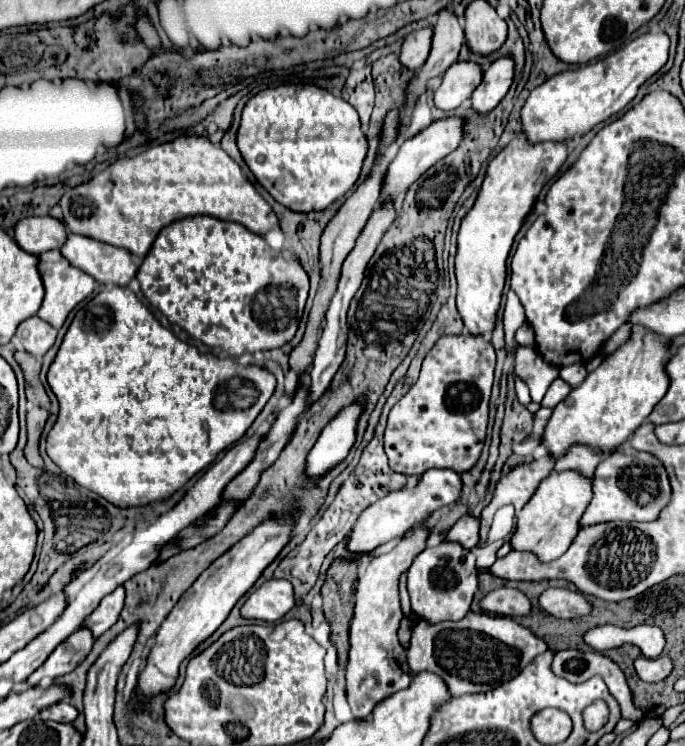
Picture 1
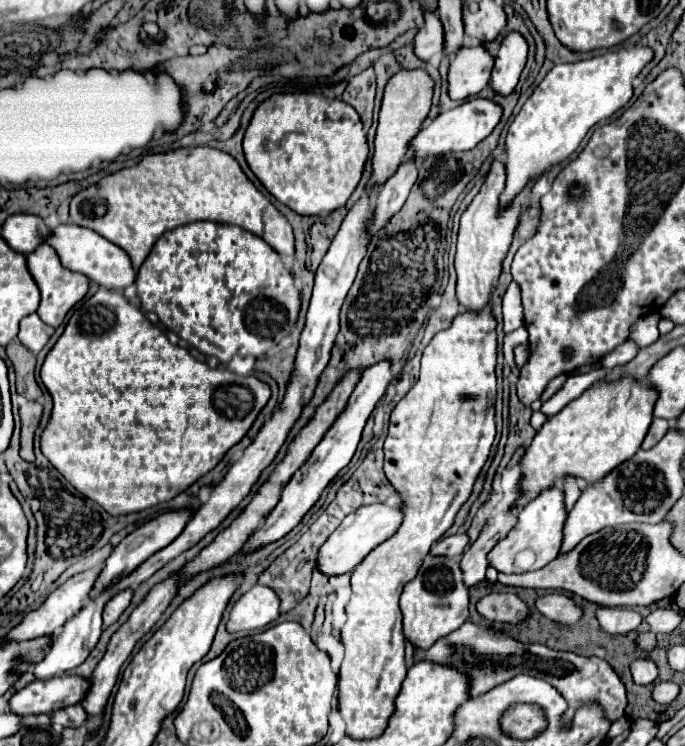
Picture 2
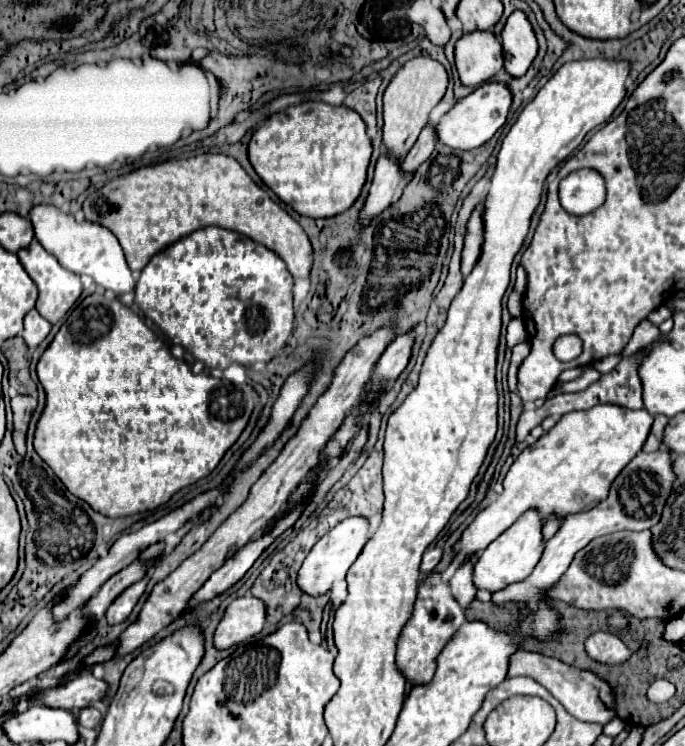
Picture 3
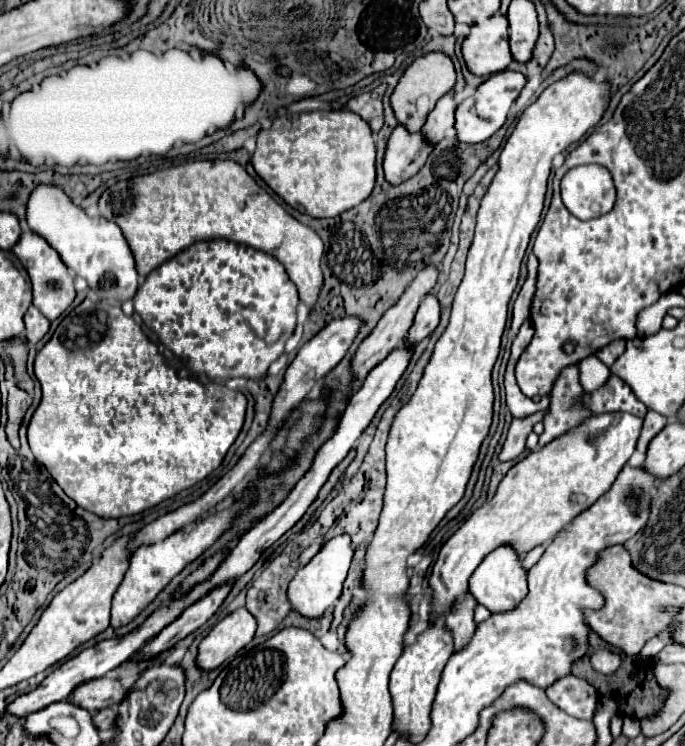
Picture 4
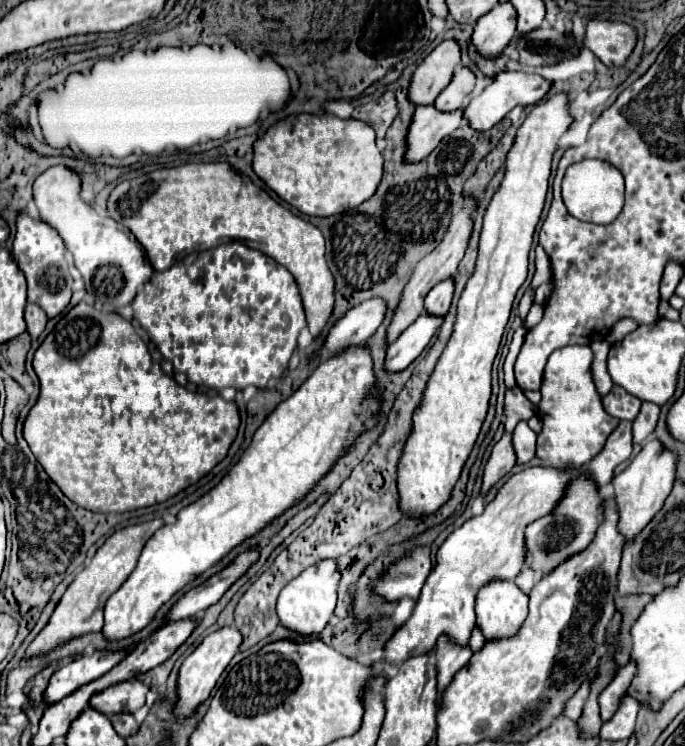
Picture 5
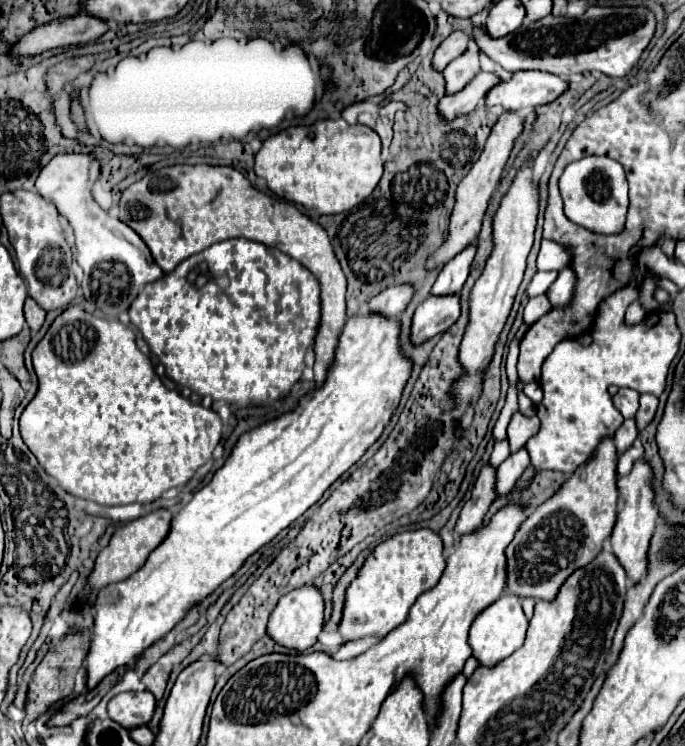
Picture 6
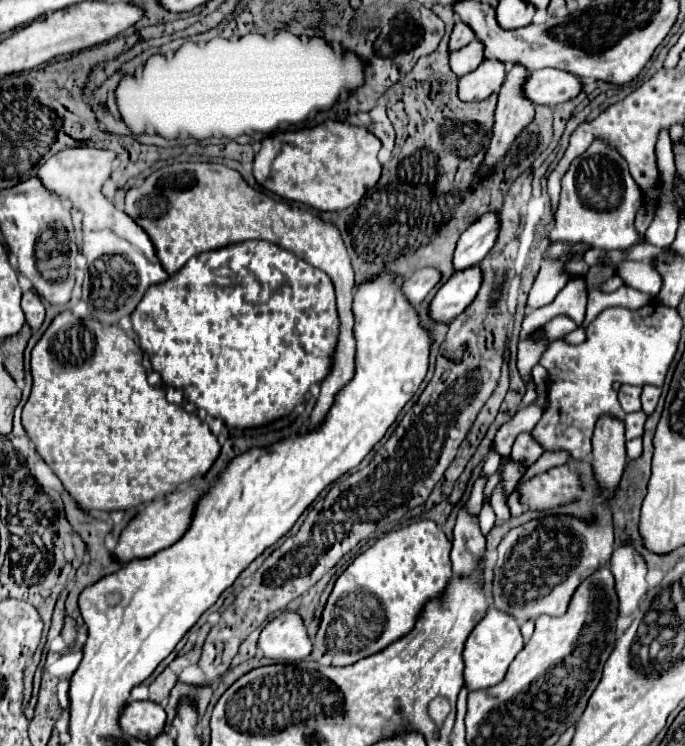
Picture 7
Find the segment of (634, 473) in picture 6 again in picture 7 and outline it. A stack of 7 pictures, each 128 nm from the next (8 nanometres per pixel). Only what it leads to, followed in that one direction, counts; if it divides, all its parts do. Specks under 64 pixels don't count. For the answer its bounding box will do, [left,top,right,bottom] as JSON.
[610,540,646,616]

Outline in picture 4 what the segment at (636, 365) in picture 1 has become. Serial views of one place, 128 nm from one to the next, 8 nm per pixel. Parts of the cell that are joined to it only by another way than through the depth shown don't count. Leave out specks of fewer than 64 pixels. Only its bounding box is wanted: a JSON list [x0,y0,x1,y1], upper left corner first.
[430,412,642,618]

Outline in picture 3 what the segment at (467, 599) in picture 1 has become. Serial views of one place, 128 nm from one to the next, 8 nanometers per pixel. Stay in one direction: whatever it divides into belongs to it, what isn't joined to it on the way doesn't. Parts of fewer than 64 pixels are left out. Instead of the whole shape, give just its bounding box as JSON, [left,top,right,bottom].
[396,572,466,684]

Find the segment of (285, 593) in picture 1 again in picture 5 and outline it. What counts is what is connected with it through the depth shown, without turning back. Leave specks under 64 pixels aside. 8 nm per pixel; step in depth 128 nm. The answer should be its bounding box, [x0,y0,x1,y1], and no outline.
[176,626,242,718]

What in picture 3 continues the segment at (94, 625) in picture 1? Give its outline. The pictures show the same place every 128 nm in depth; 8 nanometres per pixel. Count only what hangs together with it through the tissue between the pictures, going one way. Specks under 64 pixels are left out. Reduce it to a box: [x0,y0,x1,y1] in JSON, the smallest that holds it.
[106,576,148,624]

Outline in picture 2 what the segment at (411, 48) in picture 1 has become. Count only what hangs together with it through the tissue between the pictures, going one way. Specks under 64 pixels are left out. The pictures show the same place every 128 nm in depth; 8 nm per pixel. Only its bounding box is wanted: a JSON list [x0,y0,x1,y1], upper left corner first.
[414,14,444,62]

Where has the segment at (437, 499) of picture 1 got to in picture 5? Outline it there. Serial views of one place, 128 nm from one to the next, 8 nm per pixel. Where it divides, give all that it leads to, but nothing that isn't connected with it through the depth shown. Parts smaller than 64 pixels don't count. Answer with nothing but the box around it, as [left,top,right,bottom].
[278,558,340,634]

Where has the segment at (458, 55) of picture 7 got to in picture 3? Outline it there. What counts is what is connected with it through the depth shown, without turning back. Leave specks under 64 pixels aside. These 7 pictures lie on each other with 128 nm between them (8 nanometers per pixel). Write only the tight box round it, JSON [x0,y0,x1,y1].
[402,128,436,174]

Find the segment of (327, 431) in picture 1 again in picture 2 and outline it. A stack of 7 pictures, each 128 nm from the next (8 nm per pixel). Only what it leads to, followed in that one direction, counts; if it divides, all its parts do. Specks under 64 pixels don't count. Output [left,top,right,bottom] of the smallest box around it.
[244,362,392,550]

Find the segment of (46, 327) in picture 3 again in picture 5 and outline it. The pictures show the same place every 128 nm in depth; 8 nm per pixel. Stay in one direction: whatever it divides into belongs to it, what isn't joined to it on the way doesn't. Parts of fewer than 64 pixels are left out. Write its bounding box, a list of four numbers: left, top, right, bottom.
[24,304,46,340]

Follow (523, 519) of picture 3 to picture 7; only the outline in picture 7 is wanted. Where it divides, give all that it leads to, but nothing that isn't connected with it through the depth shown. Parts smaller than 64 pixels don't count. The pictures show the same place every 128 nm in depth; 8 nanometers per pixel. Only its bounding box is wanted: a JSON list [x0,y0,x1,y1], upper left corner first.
[464,608,524,690]

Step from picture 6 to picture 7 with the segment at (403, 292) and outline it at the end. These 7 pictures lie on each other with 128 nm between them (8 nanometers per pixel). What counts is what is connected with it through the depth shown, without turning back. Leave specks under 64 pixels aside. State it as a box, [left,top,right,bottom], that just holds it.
[400,268,440,306]

